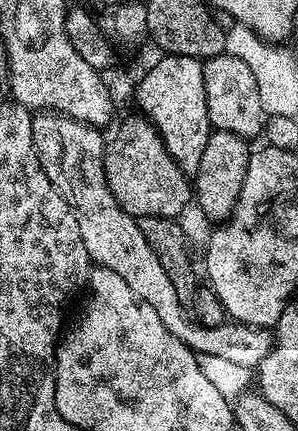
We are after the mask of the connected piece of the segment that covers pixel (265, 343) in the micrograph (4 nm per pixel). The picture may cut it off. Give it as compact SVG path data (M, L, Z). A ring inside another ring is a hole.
M46 110L32 115L31 133L35 153L49 182L75 212L77 230L81 230L81 242L85 242L88 257L98 267L113 270L118 277L123 278L125 286L129 286L137 298L153 306L165 330L169 330L173 338L181 338L181 342L185 342L185 346L189 346L192 352L222 357L234 364L258 369L273 343L272 333L268 329L234 322L224 322L219 328L202 328L194 319L186 320L183 317L185 306L177 302L177 290L173 290L169 274L165 274L157 254L153 254L153 246L145 242L145 234L141 234L138 219L125 214L125 210L117 206L113 194L109 194L103 169L104 133L91 124Z

